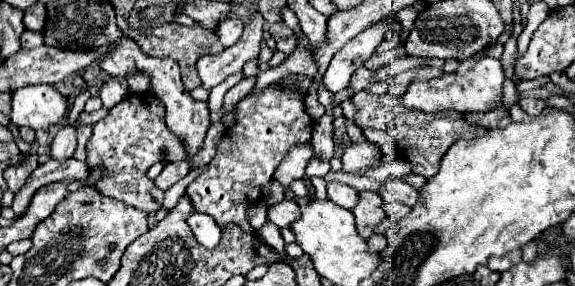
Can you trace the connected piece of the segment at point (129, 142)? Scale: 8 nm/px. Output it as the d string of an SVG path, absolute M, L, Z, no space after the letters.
M127 94L119 104L115 104L107 118L93 124L93 136L87 142L87 166L89 170L103 168L101 180L95 184L95 188L109 198L121 200L133 208L145 210L145 212L157 212L163 204L163 192L147 178L147 170L155 162L175 162L175 160L187 160L185 144L177 134L173 134L165 126L165 106L161 100L151 98L151 94Z

